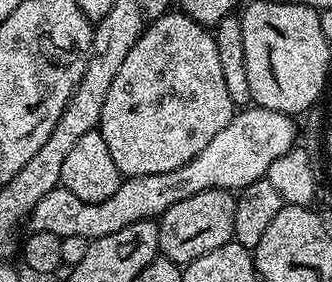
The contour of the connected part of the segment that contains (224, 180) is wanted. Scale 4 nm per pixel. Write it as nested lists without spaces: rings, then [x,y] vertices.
[[[255,104],[249,105],[247,108],[233,113],[230,124],[226,124],[226,128],[222,128],[222,132],[218,132],[218,136],[214,136],[214,140],[210,140],[210,144],[206,144],[206,148],[202,148],[202,152],[198,152],[198,156],[194,156],[194,160],[182,164],[182,168],[174,168],[174,172],[160,172],[154,176],[138,176],[137,178],[125,177],[120,183],[118,192],[114,192],[114,196],[110,196],[110,200],[90,204],[86,200],[78,200],[78,196],[74,196],[74,192],[63,188],[46,192],[46,196],[42,196],[42,200],[38,200],[38,204],[34,204],[32,213],[28,215],[27,229],[31,232],[54,232],[54,236],[59,238],[82,236],[91,240],[110,236],[110,232],[118,232],[121,228],[126,228],[126,224],[134,224],[138,220],[159,219],[160,215],[166,212],[166,208],[170,208],[170,204],[178,204],[178,200],[186,200],[186,196],[194,196],[198,192],[207,190],[239,192],[244,187],[257,182],[259,178],[265,177],[270,164],[274,164],[274,160],[278,160],[278,156],[282,156],[297,145],[296,122],[297,119],[291,114],[274,112],[270,108],[262,108]]]

